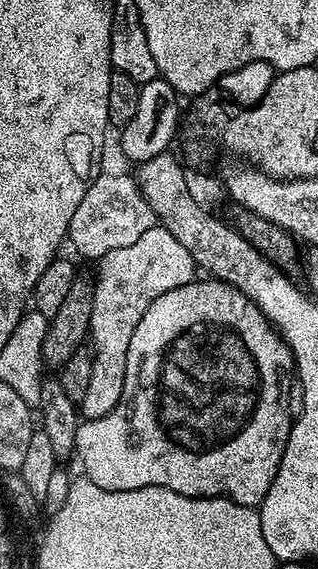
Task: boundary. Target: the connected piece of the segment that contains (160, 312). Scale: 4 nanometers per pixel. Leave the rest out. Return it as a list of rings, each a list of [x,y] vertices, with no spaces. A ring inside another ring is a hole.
[[[193,279],[189,285],[180,285],[177,289],[166,291],[142,315],[139,331],[132,336],[132,348],[144,354],[140,357],[140,366],[134,369],[134,385],[136,394],[132,397],[132,406],[125,413],[108,411],[97,421],[81,420],[76,432],[75,456],[80,456],[84,464],[83,476],[106,491],[130,491],[138,487],[166,487],[170,491],[178,491],[187,497],[229,497],[239,505],[259,506],[264,500],[266,491],[270,491],[270,483],[282,463],[282,455],[286,451],[288,436],[292,430],[294,409],[288,406],[288,396],[294,393],[294,362],[284,338],[276,332],[274,326],[262,315],[262,311],[245,293],[224,282],[215,279]]]

